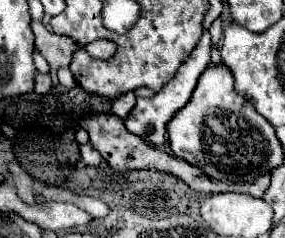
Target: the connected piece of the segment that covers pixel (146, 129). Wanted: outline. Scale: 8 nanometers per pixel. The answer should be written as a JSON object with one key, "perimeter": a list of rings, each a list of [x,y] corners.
{"perimeter":[[[205,32],[203,38],[199,40],[199,44],[195,46],[195,50],[187,56],[187,60],[179,66],[179,70],[173,74],[173,78],[153,96],[153,98],[137,98],[135,108],[129,112],[129,116],[125,118],[125,124],[131,132],[135,132],[137,136],[149,140],[153,146],[161,146],[165,142],[165,126],[167,120],[171,120],[171,116],[183,108],[187,104],[187,100],[191,98],[191,92],[195,90],[195,82],[201,76],[201,72],[209,66],[209,44],[211,44],[211,34]]]}

